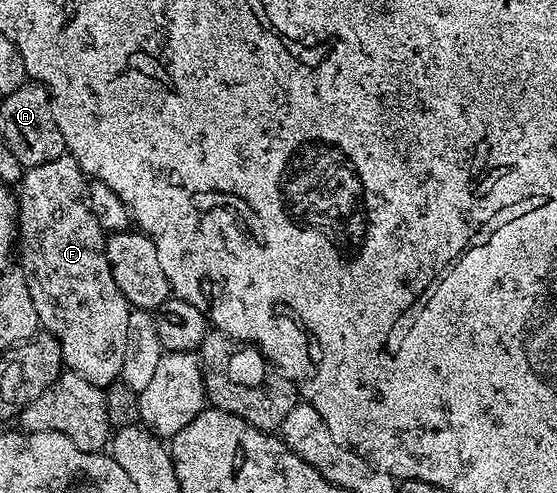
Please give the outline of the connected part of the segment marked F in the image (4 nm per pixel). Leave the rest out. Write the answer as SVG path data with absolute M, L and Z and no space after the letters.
M66 153L54 161L46 161L46 165L27 168L18 190L18 270L26 277L26 289L30 289L40 326L58 341L67 370L86 377L95 387L106 388L120 378L130 308L118 285L114 285L108 258L104 256L106 232L88 208L84 171L78 161Z

